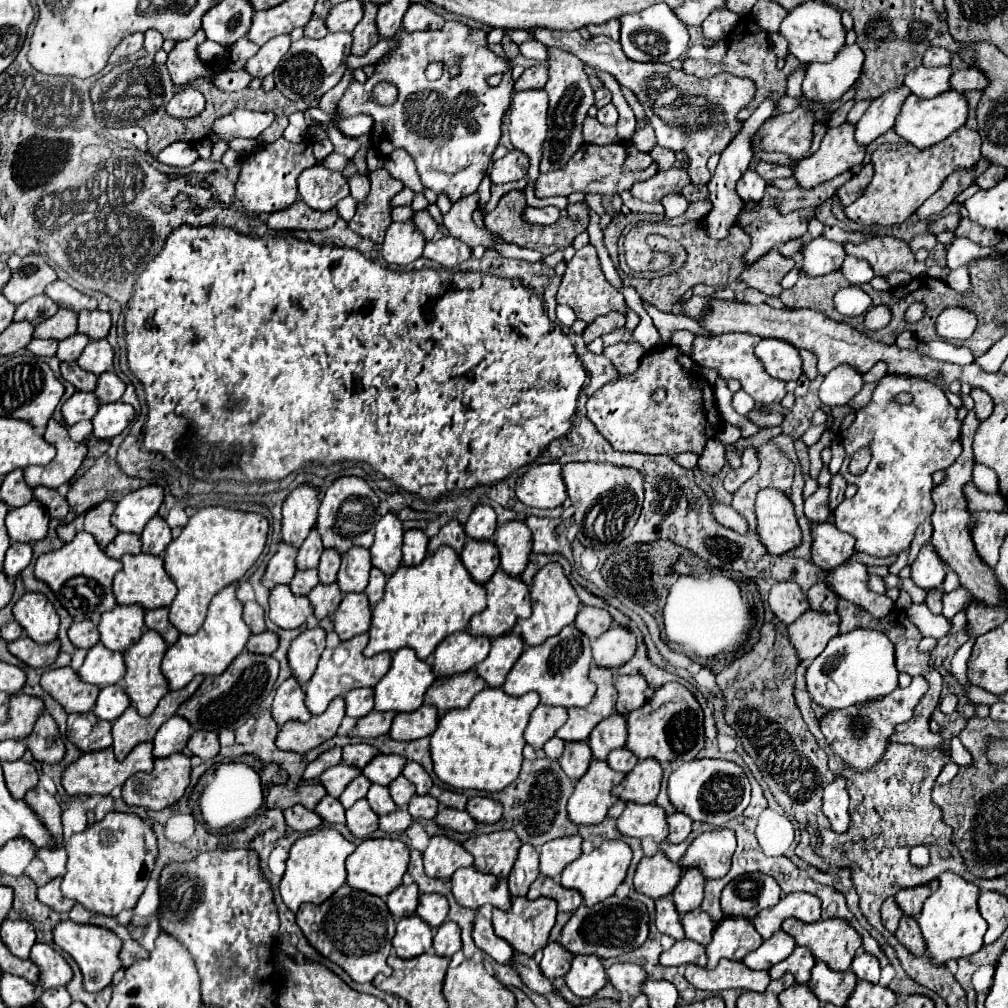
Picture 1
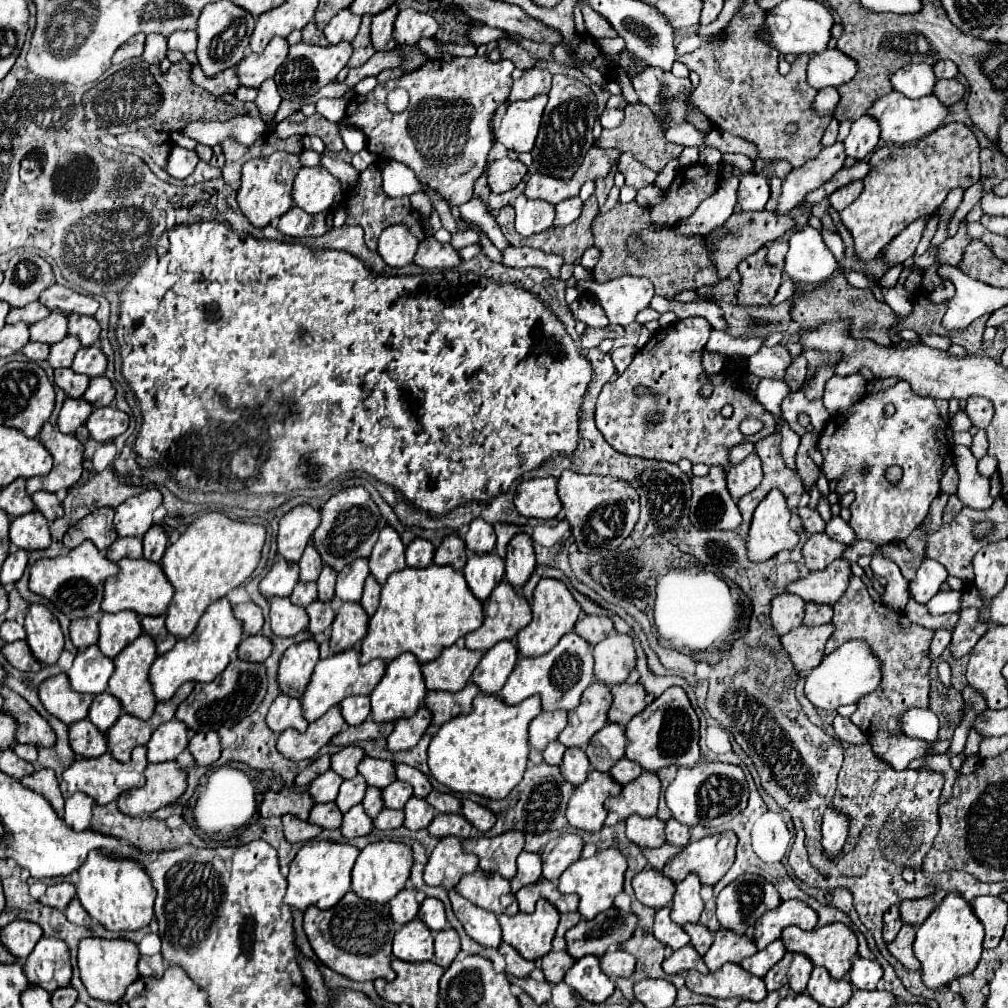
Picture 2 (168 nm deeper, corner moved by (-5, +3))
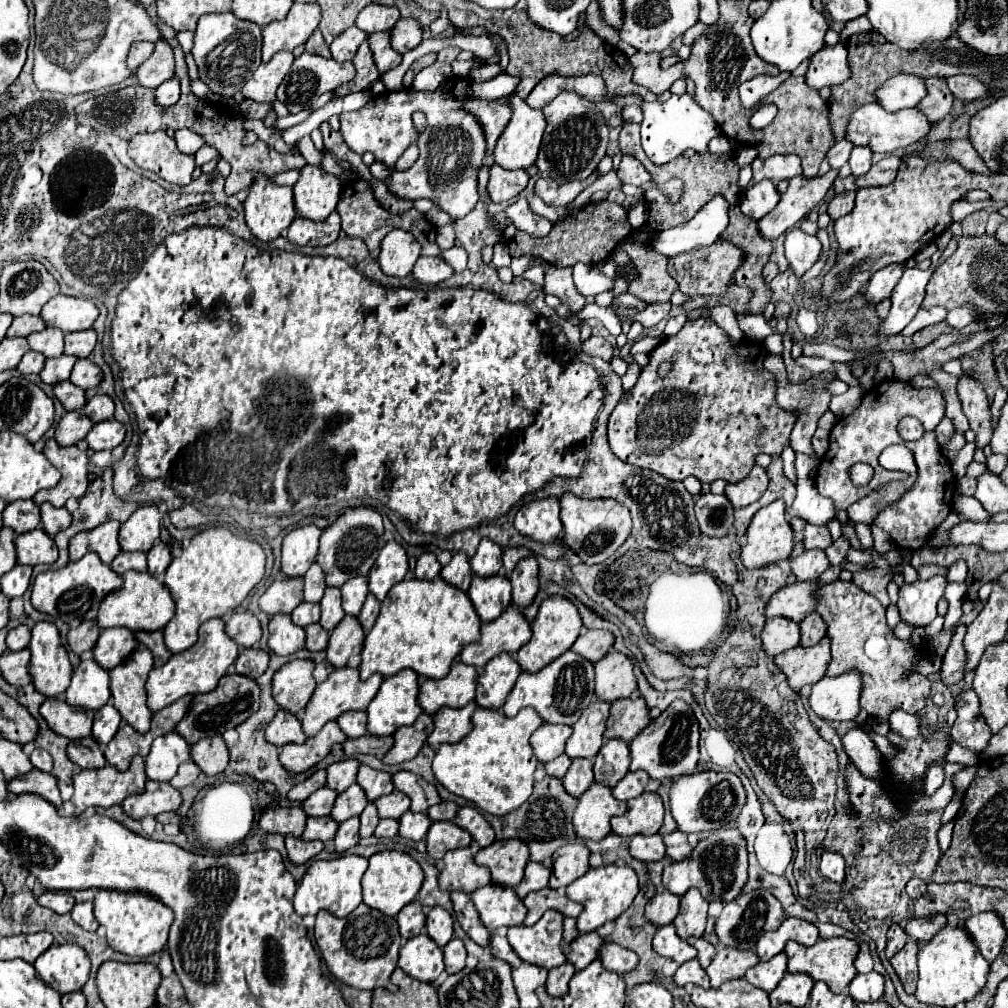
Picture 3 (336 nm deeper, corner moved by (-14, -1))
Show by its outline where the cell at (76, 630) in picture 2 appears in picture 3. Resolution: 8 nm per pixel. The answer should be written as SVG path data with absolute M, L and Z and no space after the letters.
M84 621L76 629L70 629L70 633L68 633L68 647L76 655L80 655L80 653L84 653L88 649L94 649L98 637L100 637L98 623L96 621Z

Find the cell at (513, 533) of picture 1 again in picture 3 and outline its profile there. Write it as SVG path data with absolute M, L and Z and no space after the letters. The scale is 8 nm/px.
M524 557L518 561L510 575L512 601L518 607L528 607L538 593L538 561L536 557Z

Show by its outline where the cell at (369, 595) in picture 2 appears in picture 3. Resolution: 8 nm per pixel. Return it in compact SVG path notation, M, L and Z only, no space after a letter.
M370 593L364 607L362 607L362 611L360 611L360 615L358 615L358 619L360 619L366 633L374 627L374 621L376 621L378 613L380 613L380 601Z

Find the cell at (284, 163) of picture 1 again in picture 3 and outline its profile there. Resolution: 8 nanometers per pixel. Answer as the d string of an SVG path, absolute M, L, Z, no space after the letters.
M256 173L254 185L244 201L244 215L248 229L260 241L280 237L296 217L292 187L278 187L264 173Z

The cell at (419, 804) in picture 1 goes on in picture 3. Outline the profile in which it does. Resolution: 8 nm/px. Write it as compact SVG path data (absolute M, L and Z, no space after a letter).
M404 813L400 817L400 835L414 839L414 841L422 841L430 829L432 821L428 813Z

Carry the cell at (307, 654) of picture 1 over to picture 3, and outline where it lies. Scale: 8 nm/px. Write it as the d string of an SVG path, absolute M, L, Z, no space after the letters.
M294 659L282 665L272 679L272 695L282 709L292 713L300 713L304 705L310 701L316 679L314 679L316 663L312 659Z

